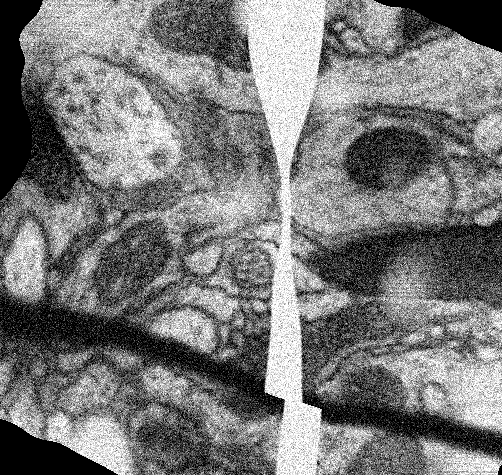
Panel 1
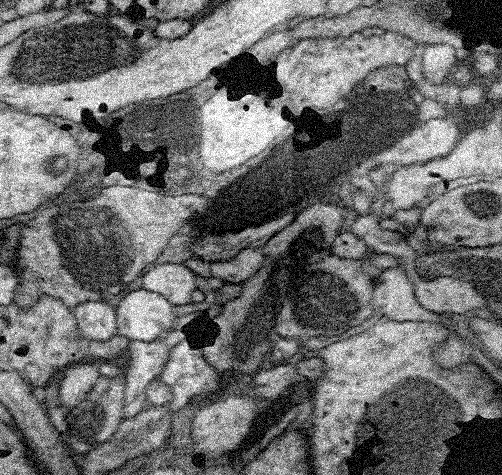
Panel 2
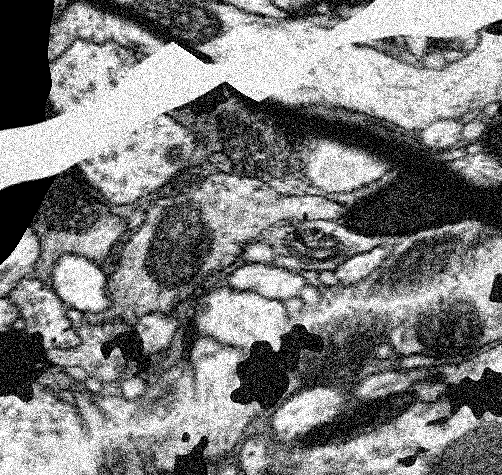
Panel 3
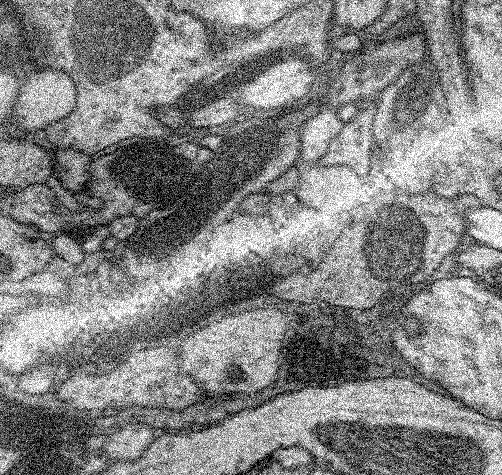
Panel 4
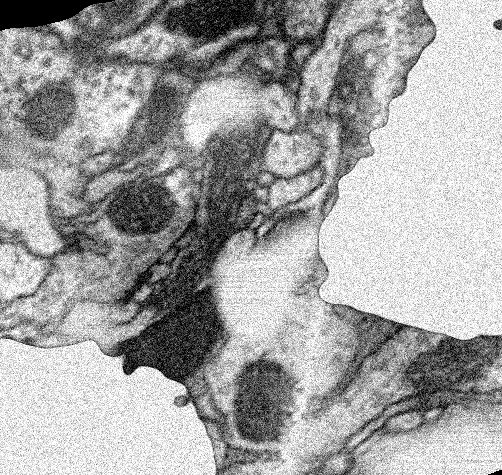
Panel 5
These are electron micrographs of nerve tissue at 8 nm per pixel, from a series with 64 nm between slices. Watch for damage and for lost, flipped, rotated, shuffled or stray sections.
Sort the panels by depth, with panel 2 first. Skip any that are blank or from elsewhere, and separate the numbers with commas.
2, 4, 3, 1, 5

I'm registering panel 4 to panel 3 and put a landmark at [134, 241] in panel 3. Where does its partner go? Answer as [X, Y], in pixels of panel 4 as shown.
[437, 247]

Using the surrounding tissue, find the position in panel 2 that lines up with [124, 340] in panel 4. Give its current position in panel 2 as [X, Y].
[359, 107]

